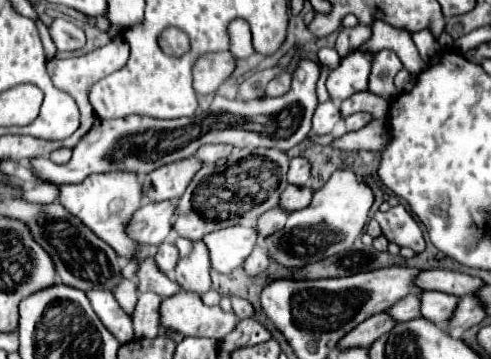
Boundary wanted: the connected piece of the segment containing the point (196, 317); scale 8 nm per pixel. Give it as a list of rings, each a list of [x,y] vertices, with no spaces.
[[[177,292],[159,306],[159,324],[163,330],[173,330],[181,336],[207,336],[219,342],[237,322],[239,318],[233,312],[223,312],[219,306],[209,308],[193,292]]]

